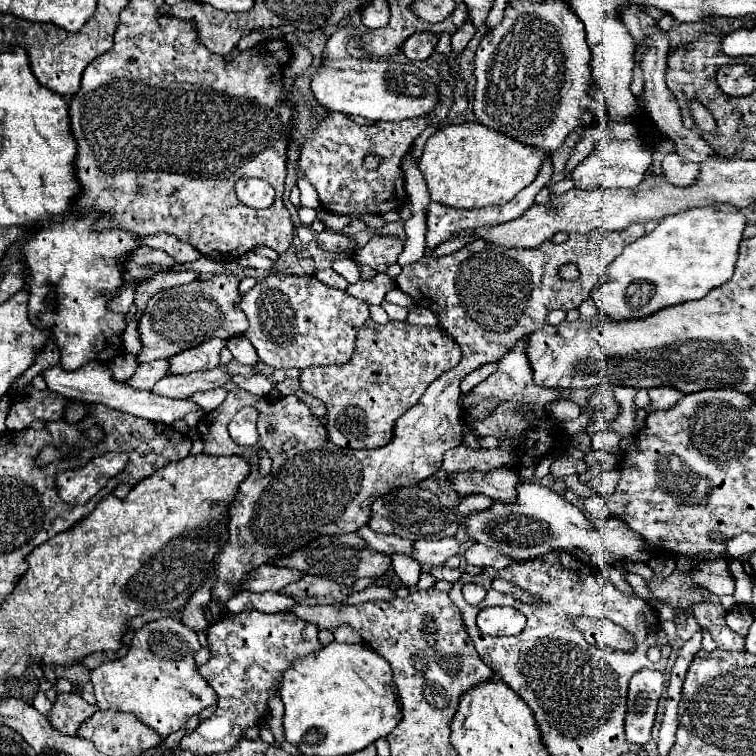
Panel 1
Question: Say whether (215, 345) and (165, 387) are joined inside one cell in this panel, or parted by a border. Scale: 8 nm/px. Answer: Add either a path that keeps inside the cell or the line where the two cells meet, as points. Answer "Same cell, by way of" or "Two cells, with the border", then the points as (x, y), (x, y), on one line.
Two cells, with the border (167, 375), (191, 374), (192, 372), (197, 371), (214, 370), (214, 368), (220, 366)

